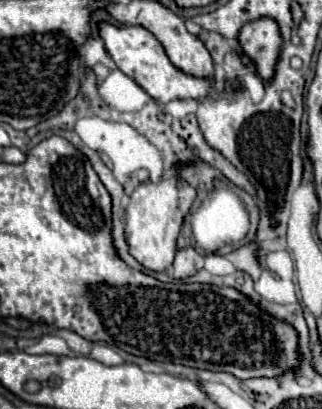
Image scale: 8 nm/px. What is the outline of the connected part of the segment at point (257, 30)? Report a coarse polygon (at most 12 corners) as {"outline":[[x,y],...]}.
{"outline":[[274,18],[238,32],[238,50],[268,86],[284,48]]}

